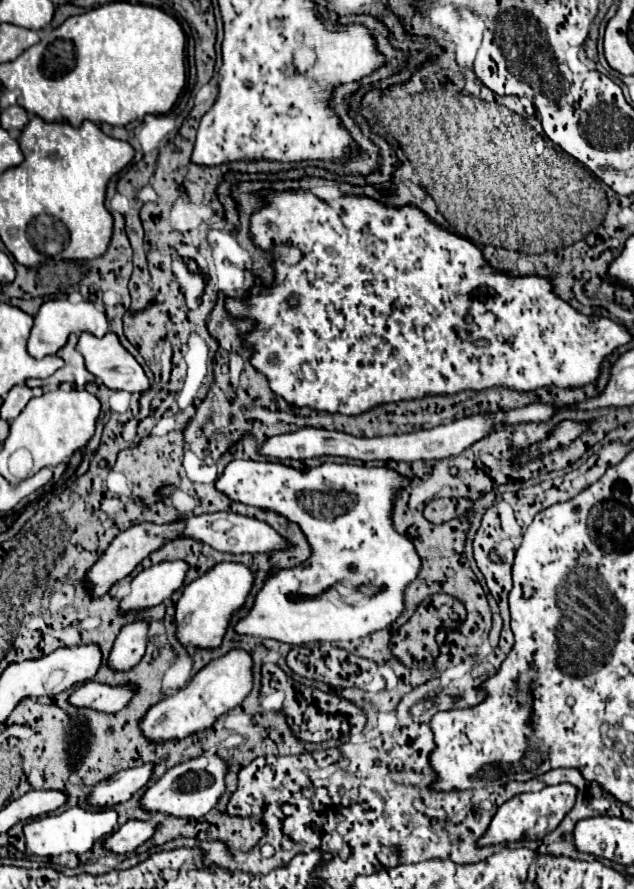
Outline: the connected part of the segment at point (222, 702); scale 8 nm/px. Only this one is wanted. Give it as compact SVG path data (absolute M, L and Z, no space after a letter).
M230 650L226 656L204 666L182 690L160 700L140 720L142 736L152 744L168 740L184 740L196 732L210 728L222 714L236 708L252 690L252 658L244 650Z

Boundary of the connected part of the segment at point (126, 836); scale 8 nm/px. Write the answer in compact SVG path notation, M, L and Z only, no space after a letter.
M130 820L124 826L120 826L116 832L112 832L108 840L104 840L104 848L116 854L130 854L138 846L142 846L152 834L154 834L154 824Z

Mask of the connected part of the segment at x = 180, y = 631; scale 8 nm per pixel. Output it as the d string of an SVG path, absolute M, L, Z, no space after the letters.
M222 562L216 564L210 572L188 584L182 592L182 598L176 604L176 638L184 648L214 650L222 644L228 620L234 610L238 610L252 586L252 570L244 564Z

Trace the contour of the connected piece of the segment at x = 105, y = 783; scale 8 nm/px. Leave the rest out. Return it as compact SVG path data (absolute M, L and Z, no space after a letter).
M144 764L130 770L120 770L116 776L102 780L94 788L90 788L86 802L96 808L110 808L114 804L126 802L136 790L140 790L152 774L152 764Z

